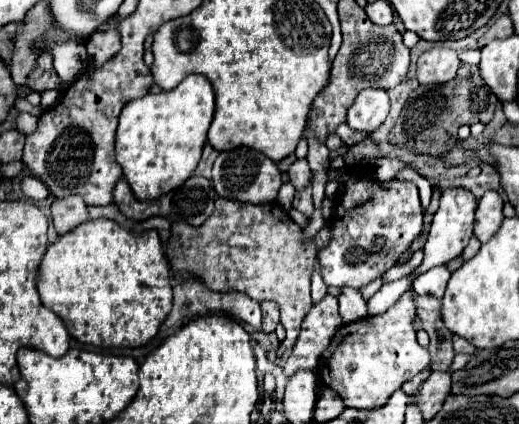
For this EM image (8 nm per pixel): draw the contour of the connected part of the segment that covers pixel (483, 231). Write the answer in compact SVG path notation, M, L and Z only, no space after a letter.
M489 190L477 204L475 212L475 236L481 242L487 242L503 222L503 200L497 192Z

